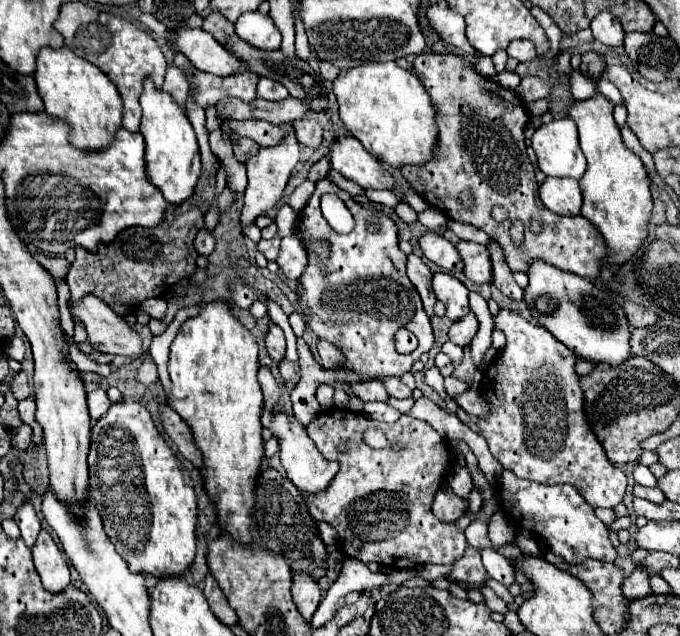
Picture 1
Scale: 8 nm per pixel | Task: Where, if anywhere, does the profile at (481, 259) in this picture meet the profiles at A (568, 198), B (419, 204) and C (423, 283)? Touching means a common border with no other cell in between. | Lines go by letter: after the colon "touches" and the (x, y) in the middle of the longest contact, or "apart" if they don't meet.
A: apart
B: apart
C: apart

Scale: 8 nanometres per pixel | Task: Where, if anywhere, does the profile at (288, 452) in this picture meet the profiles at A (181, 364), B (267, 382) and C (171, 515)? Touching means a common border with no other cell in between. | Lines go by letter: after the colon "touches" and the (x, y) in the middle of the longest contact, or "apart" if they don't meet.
A: touches (260, 418)
B: touches (269, 410)
C: apart

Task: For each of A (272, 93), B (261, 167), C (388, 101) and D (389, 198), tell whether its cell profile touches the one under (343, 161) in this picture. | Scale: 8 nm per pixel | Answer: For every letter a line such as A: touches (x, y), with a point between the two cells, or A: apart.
A: apart
B: apart
C: touches (365, 148)
D: touches (380, 189)

